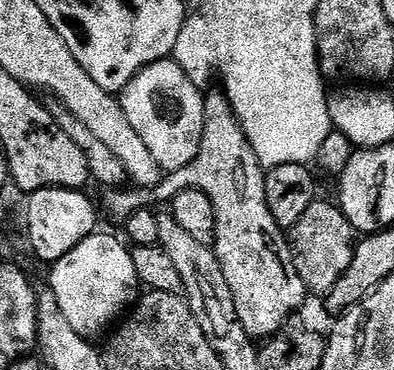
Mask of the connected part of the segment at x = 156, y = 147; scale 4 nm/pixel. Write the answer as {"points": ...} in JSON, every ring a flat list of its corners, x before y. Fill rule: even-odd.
{"points":[[171,57,141,69,118,96,129,125,133,125,137,137,153,153,160,172,181,169,197,157,203,136,203,97,204,92,189,81,181,65]]}

